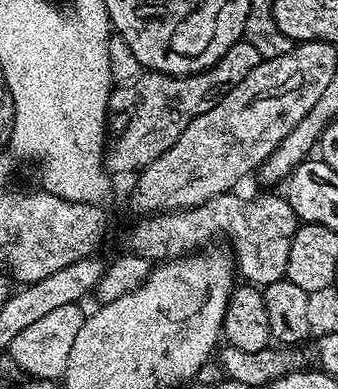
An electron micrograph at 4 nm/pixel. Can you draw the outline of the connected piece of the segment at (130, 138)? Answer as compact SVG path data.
M242 40L231 44L231 48L227 48L221 61L216 62L212 68L198 74L171 76L170 74L141 72L134 82L129 82L126 86L118 85L109 95L109 108L113 112L125 110L125 131L114 142L112 139L103 158L104 169L113 176L129 173L132 175L134 172L144 170L159 156L163 156L163 152L167 152L167 148L171 148L171 144L175 144L175 140L179 140L179 136L183 136L183 128L187 128L187 124L191 124L191 120L195 120L195 116L203 116L203 112L215 108L215 104L219 104L221 97L227 92L231 92L231 88L235 88L235 84L239 84L239 80L244 80L254 68L259 68L262 60L259 51L250 42Z

